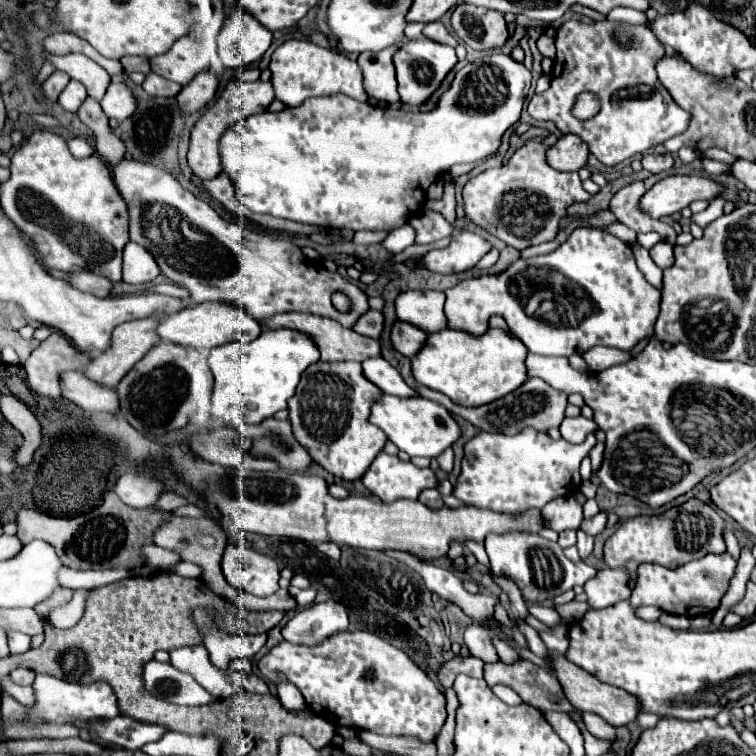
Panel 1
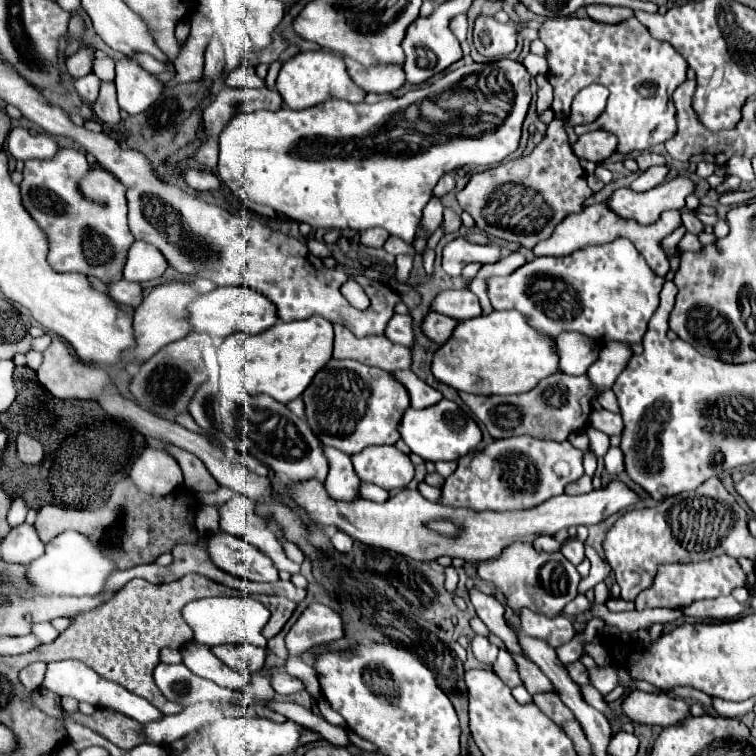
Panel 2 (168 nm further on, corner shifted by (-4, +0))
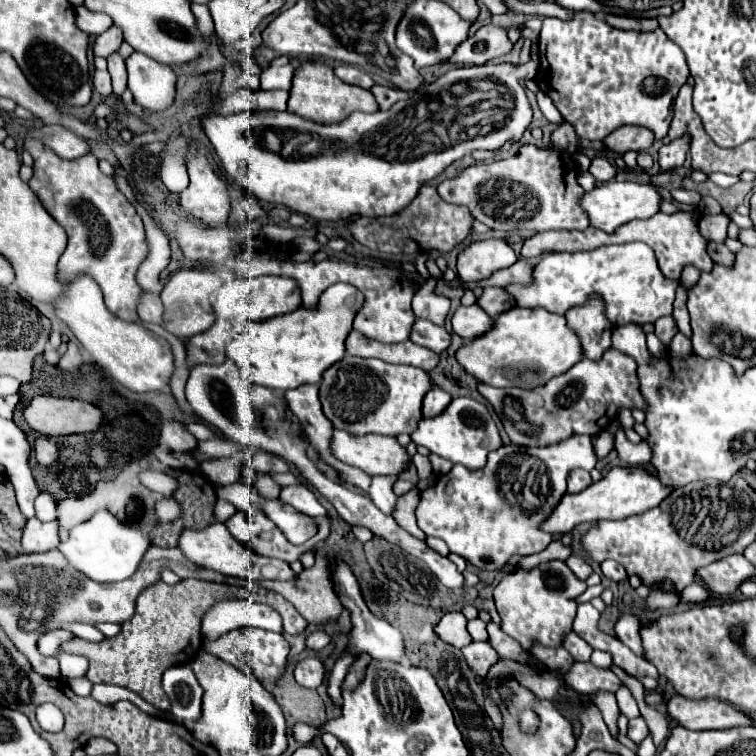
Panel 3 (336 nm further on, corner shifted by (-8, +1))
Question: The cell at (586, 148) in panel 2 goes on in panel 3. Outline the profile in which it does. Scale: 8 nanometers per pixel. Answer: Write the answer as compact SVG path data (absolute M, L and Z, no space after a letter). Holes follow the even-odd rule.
M619 127L615 129L605 141L609 151L613 153L627 153L627 151L643 151L643 149L649 149L653 143L655 143L655 135L647 129L641 129L641 127Z

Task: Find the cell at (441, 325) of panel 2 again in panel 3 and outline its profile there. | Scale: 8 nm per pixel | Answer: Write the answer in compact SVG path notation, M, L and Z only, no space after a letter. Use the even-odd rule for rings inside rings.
M477 303L469 307L459 307L451 319L453 331L467 341L473 341L473 337L481 337L483 333L487 333L487 329L491 329L493 323L495 319L483 313L483 309Z

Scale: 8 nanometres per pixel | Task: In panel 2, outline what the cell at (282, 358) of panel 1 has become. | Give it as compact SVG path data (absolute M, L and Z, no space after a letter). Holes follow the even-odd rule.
M321 316L297 322L277 322L275 326L271 326L261 334L245 334L245 332L231 334L223 340L223 344L217 350L217 360L221 366L221 392L235 404L247 404L251 396L259 394L271 396L281 404L289 404L291 400L303 394L303 390L311 384L317 370L321 370L327 364L331 352L333 352L333 326L329 320Z

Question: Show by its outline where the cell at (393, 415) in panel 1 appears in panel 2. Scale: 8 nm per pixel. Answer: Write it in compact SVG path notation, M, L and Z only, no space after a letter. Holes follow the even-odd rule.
M443 398L441 402L437 402L429 408L423 408L423 410L407 408L399 422L399 434L405 440L405 444L411 448L411 452L415 452L423 460L431 460L431 462L459 460L467 452L475 450L475 446L481 442L479 426L455 402L451 402L447 398Z

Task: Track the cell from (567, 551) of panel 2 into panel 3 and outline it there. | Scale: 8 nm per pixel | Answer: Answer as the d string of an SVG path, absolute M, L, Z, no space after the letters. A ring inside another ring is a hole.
M571 555L565 563L567 563L567 565L569 565L569 569L575 573L575 577L579 577L581 581L585 581L585 579L593 573L591 565L589 565L583 557L575 557L575 555Z

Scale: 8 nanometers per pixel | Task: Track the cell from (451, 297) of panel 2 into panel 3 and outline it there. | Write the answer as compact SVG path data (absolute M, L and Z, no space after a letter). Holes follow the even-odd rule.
M485 287L483 295L477 299L477 303L491 317L499 317L499 313L505 313L507 309L515 307L515 299L503 287Z

